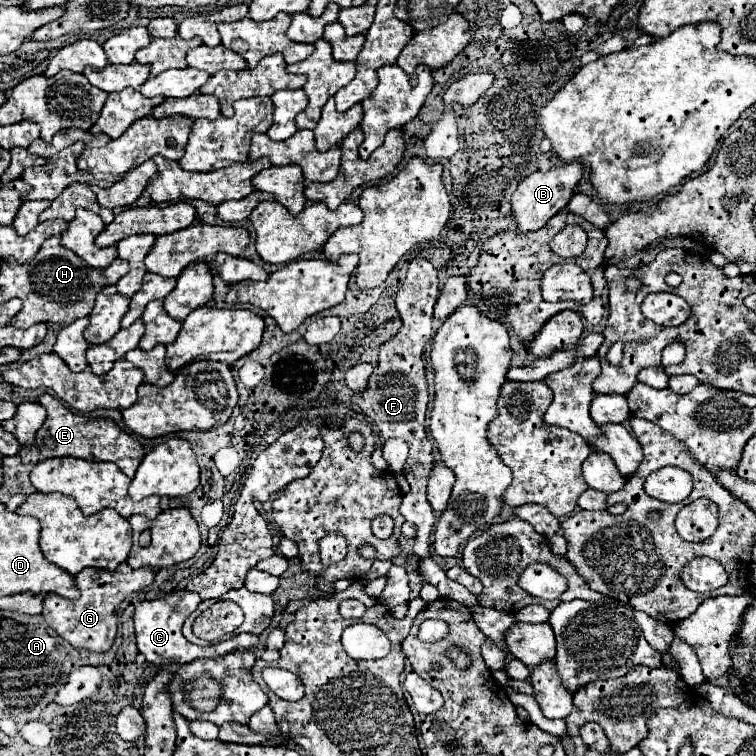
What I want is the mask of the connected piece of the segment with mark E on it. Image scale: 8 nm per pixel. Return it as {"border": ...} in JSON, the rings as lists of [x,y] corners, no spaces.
{"border":[[[42,394],[38,402],[48,412],[44,426],[36,432],[36,446],[38,446],[42,458],[74,456],[74,458],[84,458],[84,460],[88,458],[88,460],[114,462],[116,466],[120,466],[122,472],[126,472],[126,476],[130,476],[130,478],[134,476],[138,464],[144,458],[144,448],[134,436],[126,434],[114,420],[88,418],[84,414],[72,412],[66,406],[62,406],[62,402],[56,396],[50,396],[50,394]]]}

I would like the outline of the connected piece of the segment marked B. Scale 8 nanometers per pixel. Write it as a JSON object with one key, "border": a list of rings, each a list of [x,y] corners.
{"border":[[[578,162],[572,164],[564,164],[558,168],[550,168],[548,172],[534,172],[528,178],[524,178],[516,192],[512,194],[512,216],[518,224],[518,232],[534,232],[540,230],[552,216],[556,216],[560,210],[566,208],[570,196],[574,194],[574,186],[578,184],[578,180],[582,178],[582,166]]]}

